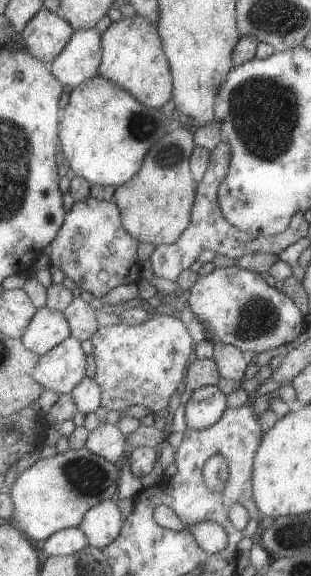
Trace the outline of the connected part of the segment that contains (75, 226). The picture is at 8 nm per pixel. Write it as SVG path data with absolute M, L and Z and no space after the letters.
M90 195L75 202L67 211L64 225L51 244L50 263L71 278L80 289L100 299L118 285L137 284L142 279L138 241L125 228L121 207L115 199L99 200Z

